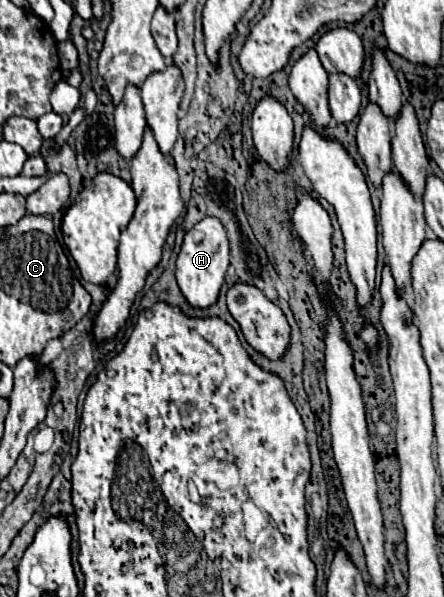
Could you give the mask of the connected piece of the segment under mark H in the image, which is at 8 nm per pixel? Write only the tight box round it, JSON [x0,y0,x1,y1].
[177,216,229,308]

